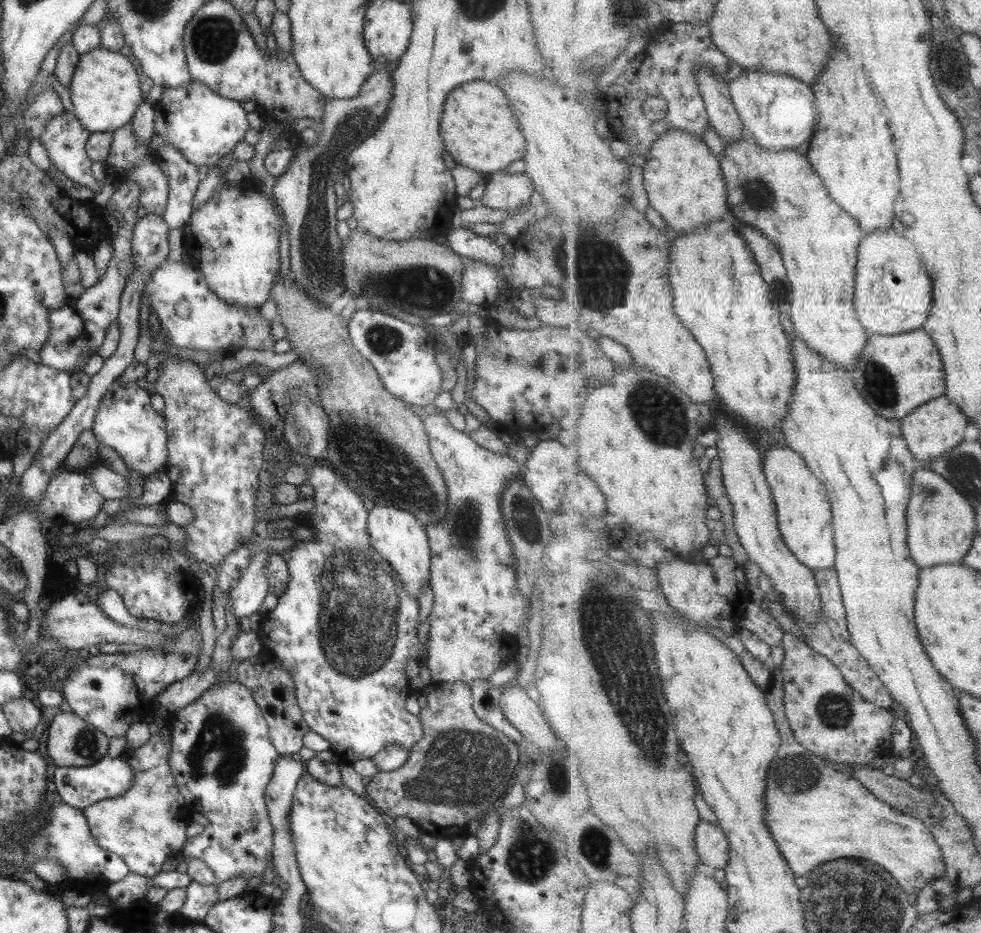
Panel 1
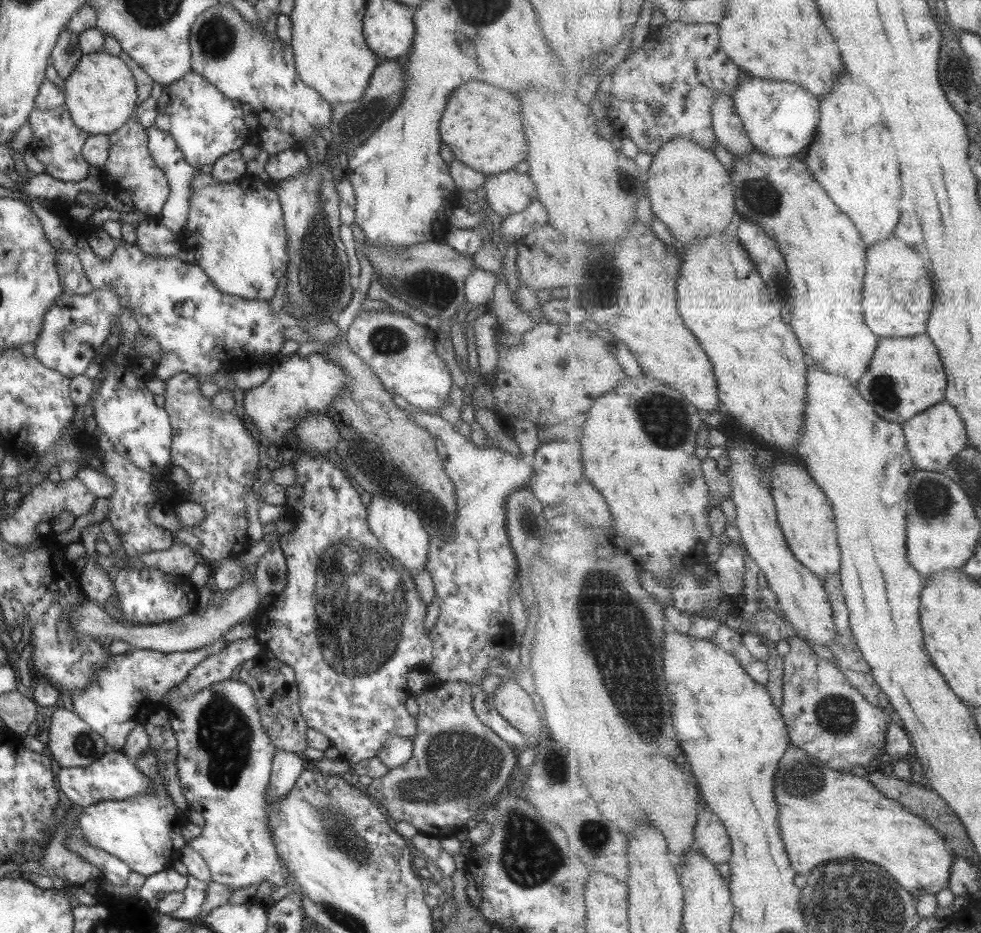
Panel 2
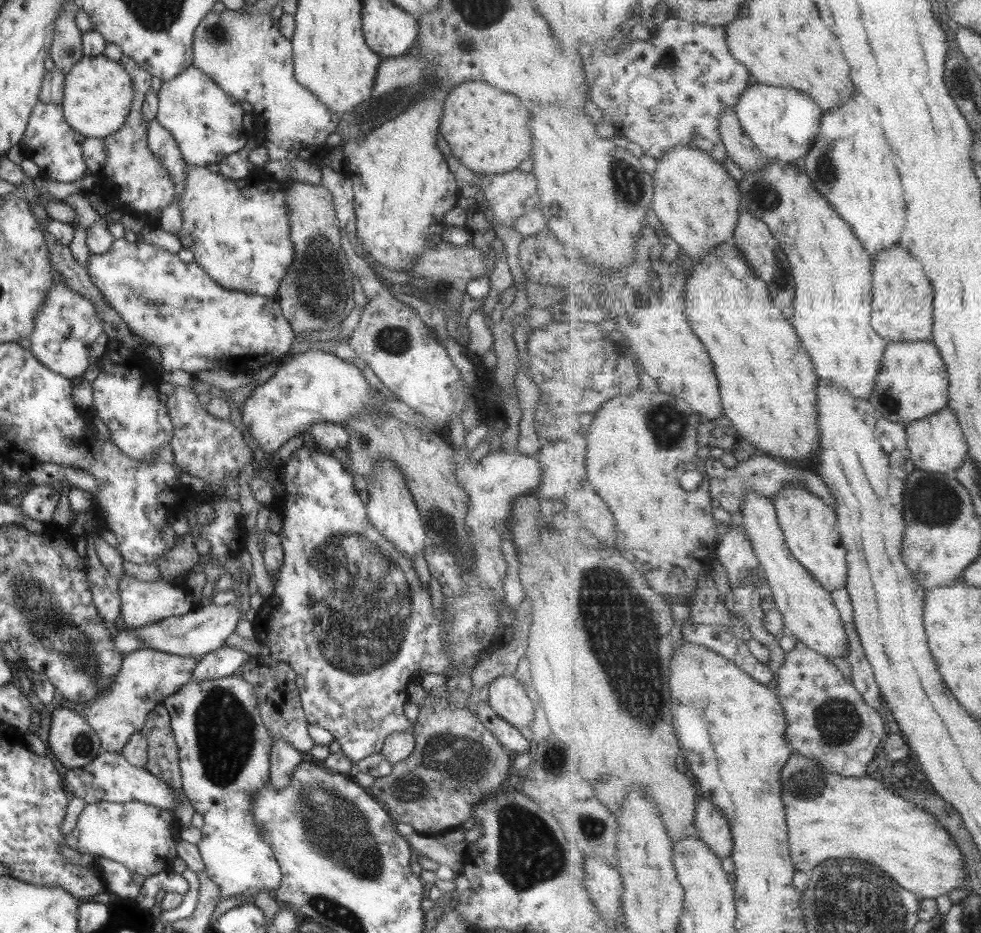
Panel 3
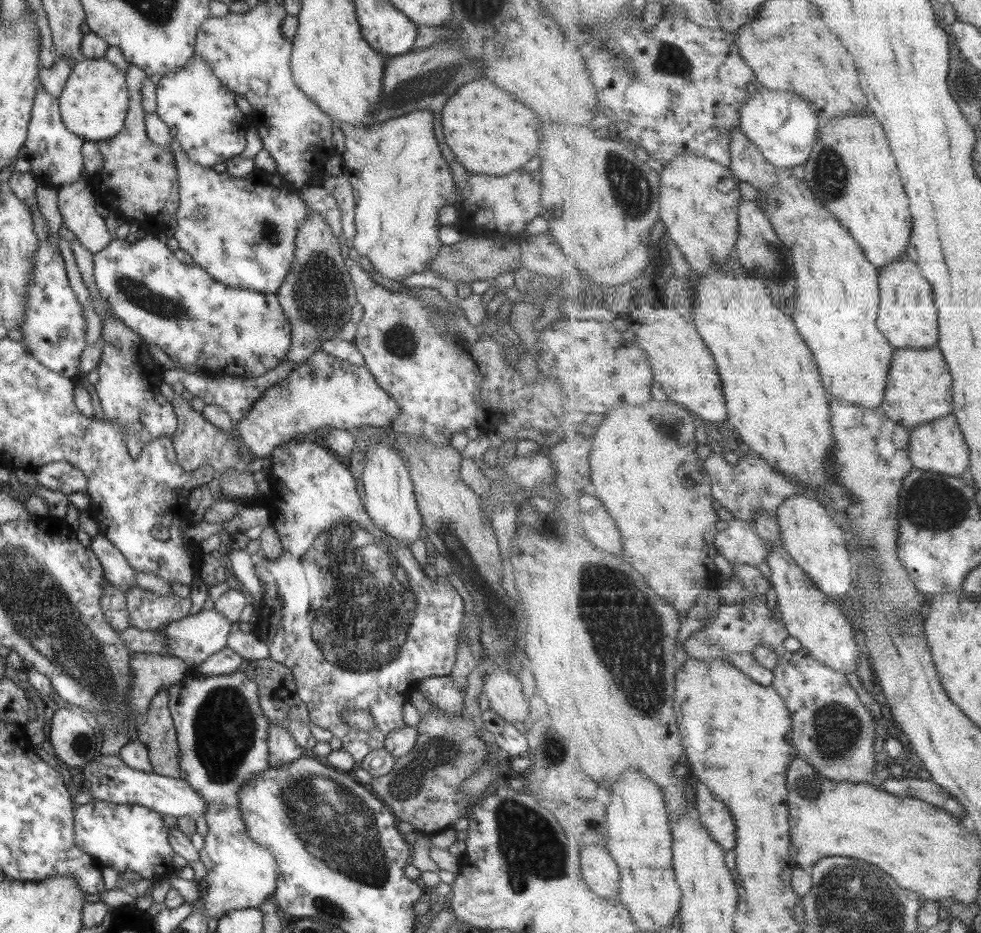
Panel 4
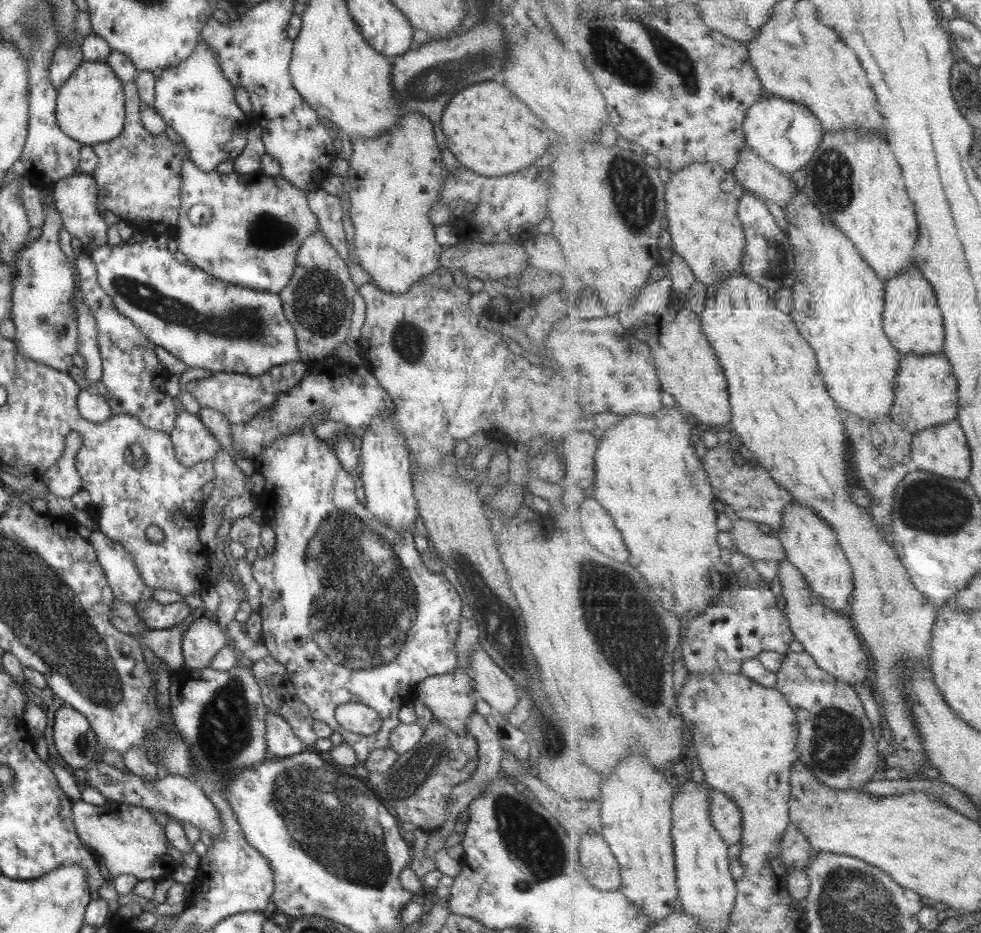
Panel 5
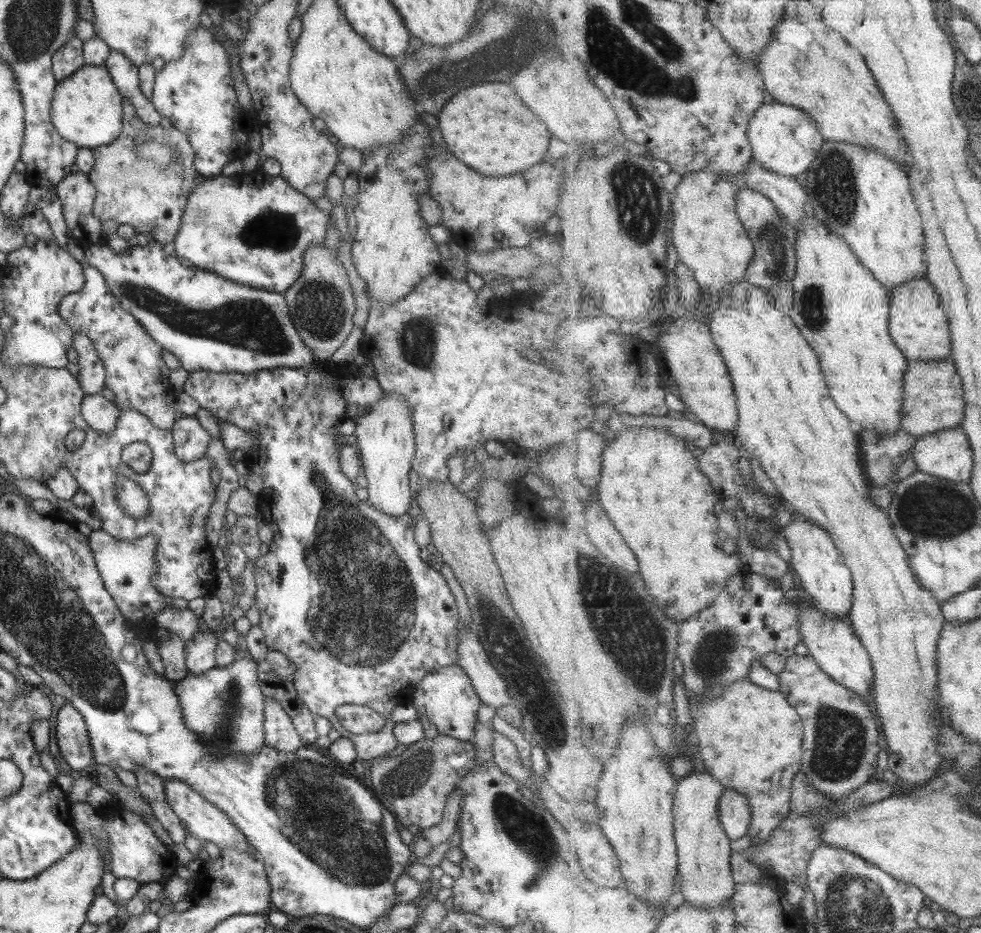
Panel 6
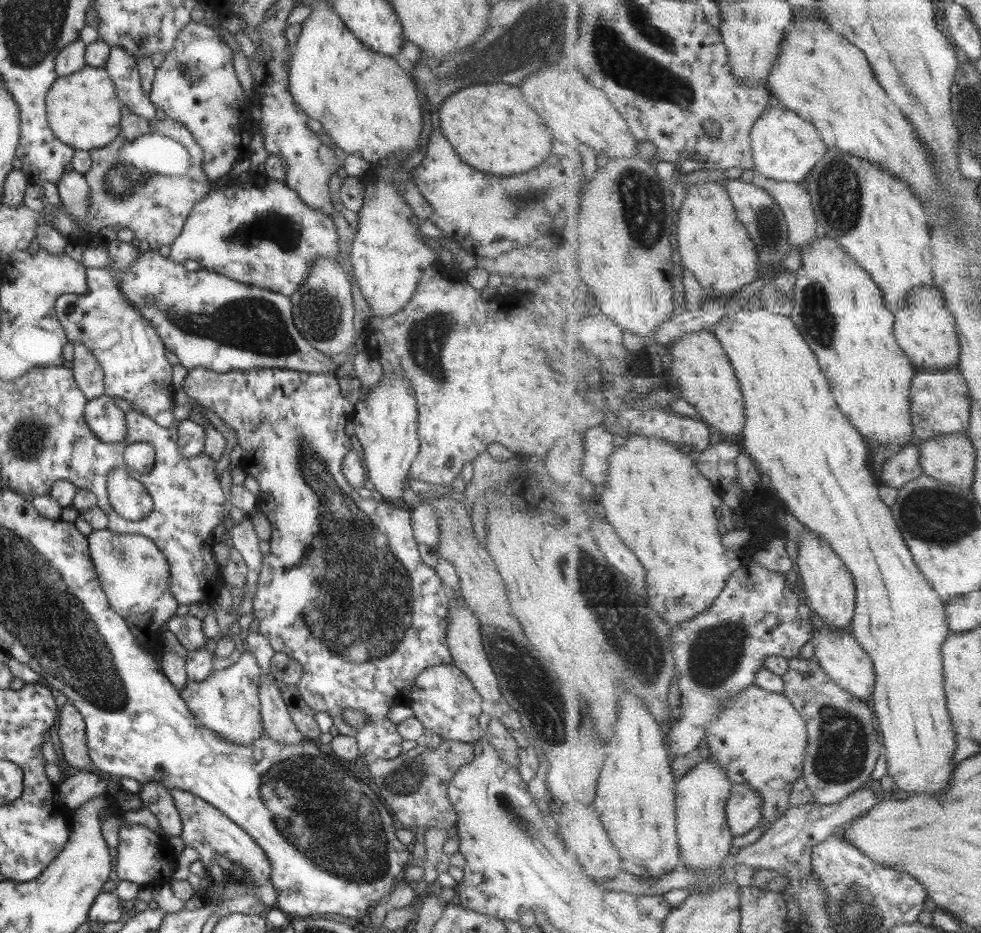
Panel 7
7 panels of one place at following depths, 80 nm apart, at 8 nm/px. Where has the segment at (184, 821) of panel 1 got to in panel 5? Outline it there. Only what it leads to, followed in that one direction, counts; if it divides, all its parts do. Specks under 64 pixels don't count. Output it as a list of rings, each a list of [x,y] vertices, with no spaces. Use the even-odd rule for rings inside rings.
[[[81,800],[72,804],[71,820],[81,845],[93,857],[103,858],[105,868],[113,877],[132,874],[139,881],[149,879],[153,882],[169,878],[177,862],[169,856],[163,827],[155,822],[155,818],[134,805],[115,802],[104,805],[92,806]]]

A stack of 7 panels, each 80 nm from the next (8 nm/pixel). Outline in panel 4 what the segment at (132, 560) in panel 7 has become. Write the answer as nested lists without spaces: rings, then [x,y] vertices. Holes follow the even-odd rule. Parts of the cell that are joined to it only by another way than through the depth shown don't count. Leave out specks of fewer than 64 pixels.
[[[97,534],[91,538],[88,547],[97,557],[101,569],[103,569],[103,576],[105,576],[106,581],[112,582],[112,585],[117,587],[123,594],[129,587],[136,585],[135,572],[133,572],[131,567],[125,562],[122,554],[109,542],[109,539],[106,539],[101,534]]]

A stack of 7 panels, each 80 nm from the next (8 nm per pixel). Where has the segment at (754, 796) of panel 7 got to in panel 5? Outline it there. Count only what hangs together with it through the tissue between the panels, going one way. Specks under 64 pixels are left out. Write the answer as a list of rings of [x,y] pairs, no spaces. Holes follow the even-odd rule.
[[[711,789],[712,821],[729,845],[739,843],[743,838],[743,813],[733,797]]]

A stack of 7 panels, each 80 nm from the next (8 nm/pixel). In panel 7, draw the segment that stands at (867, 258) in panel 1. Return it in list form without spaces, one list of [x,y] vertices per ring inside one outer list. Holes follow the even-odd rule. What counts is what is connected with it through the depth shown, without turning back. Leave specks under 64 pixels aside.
[[[919,286],[909,294],[909,306],[897,312],[896,339],[916,368],[949,369],[960,368],[960,328],[957,318],[949,311],[943,292],[936,286]]]

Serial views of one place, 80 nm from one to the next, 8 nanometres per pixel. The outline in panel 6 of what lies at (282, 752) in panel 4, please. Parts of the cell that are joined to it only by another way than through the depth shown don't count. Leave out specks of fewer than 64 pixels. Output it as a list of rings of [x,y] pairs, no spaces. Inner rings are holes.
[[[272,698],[264,699],[264,744],[277,752],[293,752],[303,746],[290,718]]]

